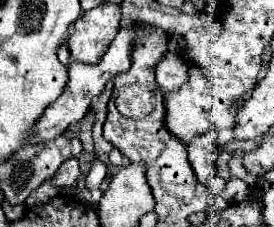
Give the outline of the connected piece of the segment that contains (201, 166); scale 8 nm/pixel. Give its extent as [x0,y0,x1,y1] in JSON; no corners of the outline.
[189,130,217,182]

